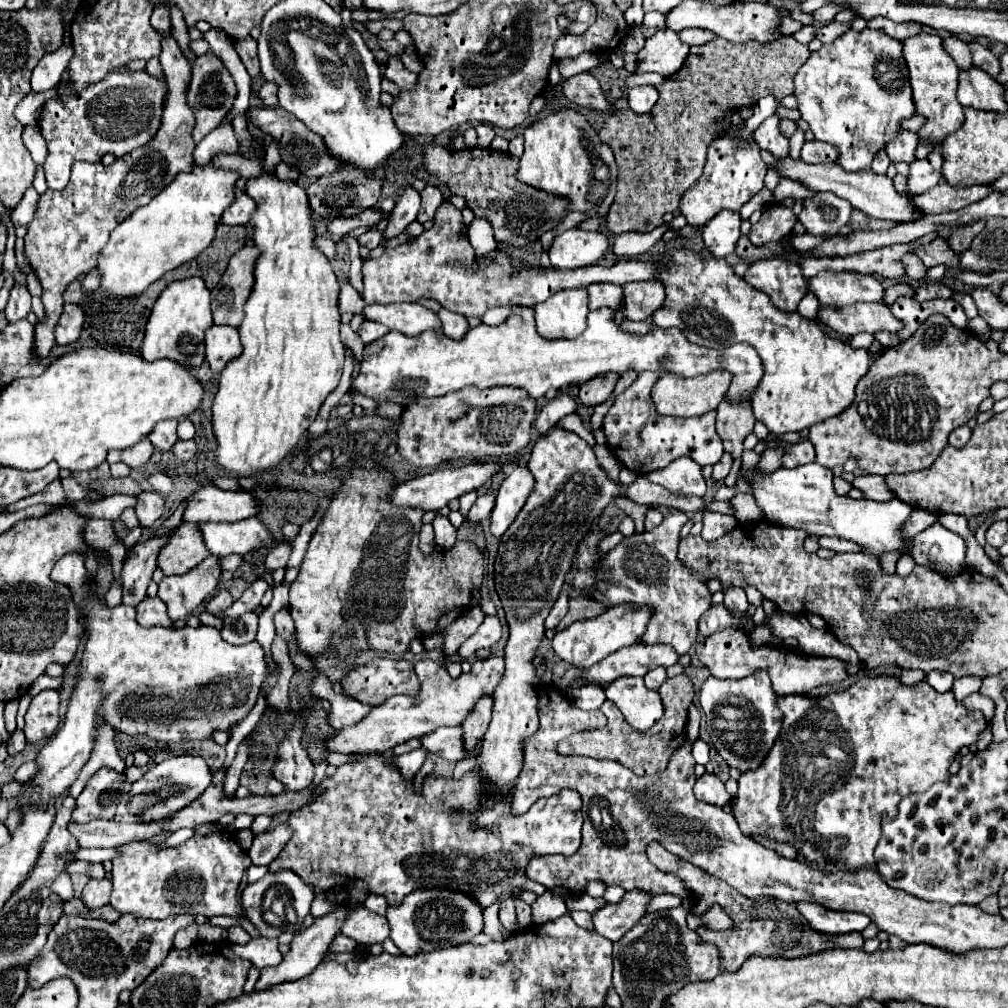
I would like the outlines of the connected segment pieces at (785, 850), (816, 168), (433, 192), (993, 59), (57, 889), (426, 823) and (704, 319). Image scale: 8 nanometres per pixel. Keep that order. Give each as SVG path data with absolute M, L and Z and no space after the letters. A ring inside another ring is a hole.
M751 835L757 842L775 850L779 855L786 858L795 859L797 856L797 849L789 843L776 842L760 835Z
M762 151L762 159L764 163L768 163L772 169L778 171L780 177L792 179L802 183L804 187L808 187L810 191L832 191L834 195L846 199L852 203L854 209L860 209L862 213L874 217L874 219L884 219L884 221L894 221L894 223L906 223L906 221L916 221L918 217L922 217L922 213L918 211L918 207L910 201L910 197L900 195L894 185L892 179L886 175L876 175L874 171L842 171L842 167L838 163L818 163L818 165L810 165L810 163L802 163L802 159L792 159L790 155L784 159L778 159L774 155L770 155L770 151Z
M426 185L420 195L422 195L422 207L420 207L420 213L418 213L416 221L426 223L426 221L434 219L434 213L440 207L440 203L444 201L444 197L438 191L438 187L432 187L432 185Z
M972 43L970 45L970 51L972 51L972 57L974 57L974 65L980 67L982 71L986 71L992 79L996 79L998 77L998 71L1000 71L998 57L992 55L986 47L982 47L978 43Z
M60 875L54 883L52 883L52 891L56 893L56 895L60 895L64 901L68 901L68 899L72 899L72 883L70 883L70 875Z
M362 755L356 761L340 765L334 775L326 775L314 789L314 799L302 809L292 811L288 823L292 825L294 835L278 859L270 863L270 871L294 871L304 883L314 885L316 895L328 893L336 885L344 887L350 879L362 879L368 885L368 891L386 897L388 905L400 905L406 895L418 889L452 889L458 893L470 893L482 909L514 887L542 895L546 887L526 877L526 865L538 855L574 855L574 851L578 851L584 823L580 795L566 789L558 795L538 799L524 815L512 815L512 791L506 793L502 803L494 803L494 807L478 807L478 793L482 795L480 783L482 775L472 769L464 773L462 779L426 775L422 789L416 791L414 781L404 779L398 767L388 763L386 755ZM456 809L470 811L470 815L450 819L450 811Z
M680 247L658 255L654 263L658 263L660 267L658 275L654 275L654 281L664 283L666 297L664 303L650 315L652 325L664 329L678 327L686 335L686 339L690 339L690 343L710 349L724 349L734 343L752 345L762 359L764 375L750 403L754 417L762 421L770 433L800 433L802 429L808 429L818 421L836 417L846 407L850 407L850 403L854 401L854 389L870 367L870 353L866 349L852 349L848 343L826 335L816 321L806 319L796 311L784 313L776 309L766 293L754 289L742 277L734 275L726 259L702 257L694 249Z

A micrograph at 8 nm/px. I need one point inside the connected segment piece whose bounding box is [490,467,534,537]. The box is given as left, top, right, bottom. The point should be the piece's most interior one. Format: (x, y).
(514, 491)

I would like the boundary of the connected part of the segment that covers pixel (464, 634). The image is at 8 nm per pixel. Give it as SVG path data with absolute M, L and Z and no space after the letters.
M472 607L472 609L466 609L450 627L446 627L446 631L442 631L444 655L452 657L458 651L458 647L470 635L474 635L474 631L478 629L478 623L482 623L482 619L484 619L484 613L480 611L480 607Z

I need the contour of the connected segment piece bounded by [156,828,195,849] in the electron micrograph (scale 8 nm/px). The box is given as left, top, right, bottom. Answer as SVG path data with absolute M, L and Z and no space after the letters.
M182 828L172 833L172 835L168 837L165 842L158 843L156 846L159 849L161 849L162 847L176 846L192 838L194 835L195 835L195 829Z

